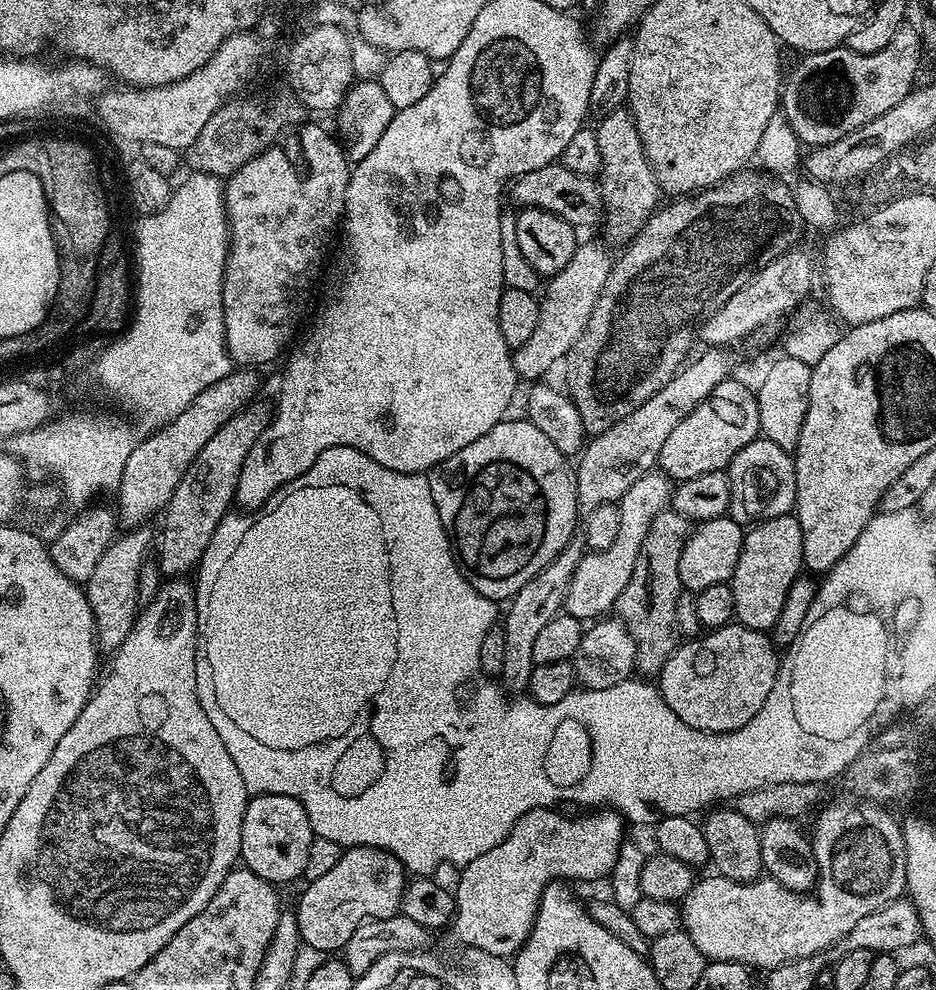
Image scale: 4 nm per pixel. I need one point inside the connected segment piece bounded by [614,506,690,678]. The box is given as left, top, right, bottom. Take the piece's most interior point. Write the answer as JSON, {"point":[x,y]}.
{"point":[647,607]}

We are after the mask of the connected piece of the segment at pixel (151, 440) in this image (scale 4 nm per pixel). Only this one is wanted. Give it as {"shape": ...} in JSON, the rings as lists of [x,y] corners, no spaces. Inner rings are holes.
{"shape":[[[248,366],[234,370],[226,378],[214,382],[194,402],[186,406],[167,424],[155,429],[145,438],[137,439],[134,450],[130,450],[130,458],[126,458],[126,470],[122,470],[120,487],[115,489],[114,508],[118,520],[125,529],[131,530],[149,523],[152,515],[163,513],[170,502],[174,490],[178,490],[178,482],[182,482],[182,474],[198,458],[202,446],[214,438],[217,430],[230,418],[240,415],[249,404],[257,399],[256,391],[260,388],[260,380],[253,369]]]}

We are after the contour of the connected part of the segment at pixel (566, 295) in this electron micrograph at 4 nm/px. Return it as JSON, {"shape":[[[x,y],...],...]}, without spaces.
{"shape":[[[580,242],[570,262],[566,262],[566,266],[562,266],[562,270],[558,270],[558,274],[543,285],[544,296],[539,297],[538,326],[534,326],[534,334],[530,334],[530,338],[526,338],[526,342],[512,352],[512,365],[521,381],[536,380],[546,375],[559,360],[561,363],[567,357],[582,330],[586,330],[586,322],[590,322],[594,302],[598,302],[598,294],[613,263],[613,257],[608,257],[602,245]]]}

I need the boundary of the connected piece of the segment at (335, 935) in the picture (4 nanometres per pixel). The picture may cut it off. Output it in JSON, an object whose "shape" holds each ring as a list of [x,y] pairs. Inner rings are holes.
{"shape":[[[357,846],[344,848],[341,851],[337,864],[330,874],[322,874],[322,878],[311,881],[308,889],[300,896],[300,905],[294,908],[297,918],[297,928],[300,931],[301,941],[307,947],[316,948],[325,954],[336,954],[350,942],[354,930],[367,920],[381,920],[397,915],[401,911],[406,887],[406,869],[398,857],[381,848],[365,848]]]}

